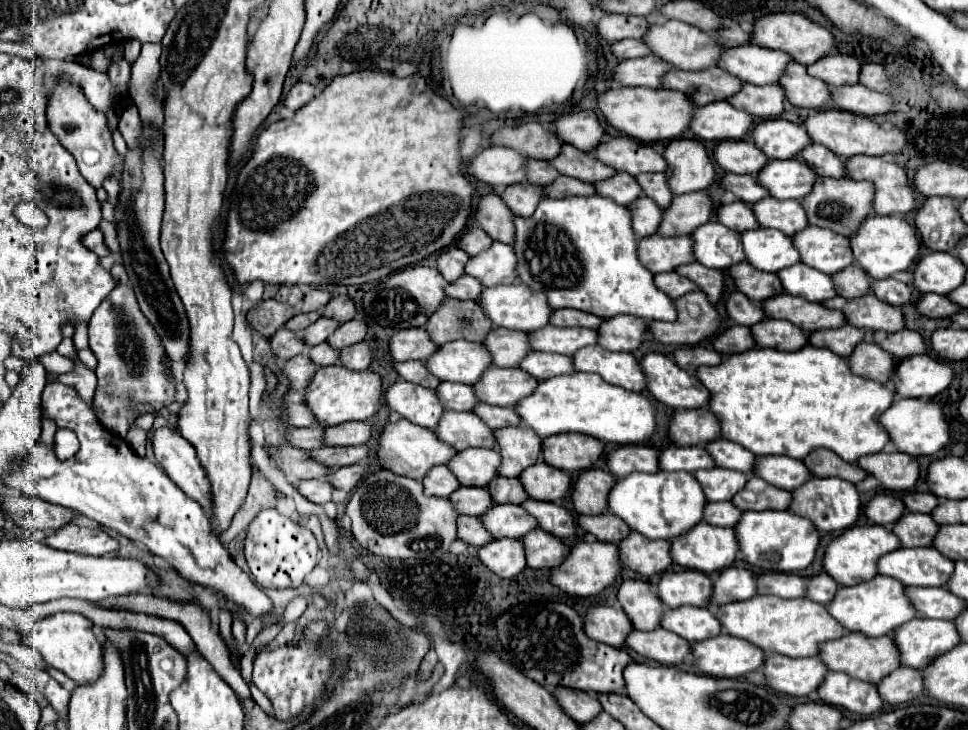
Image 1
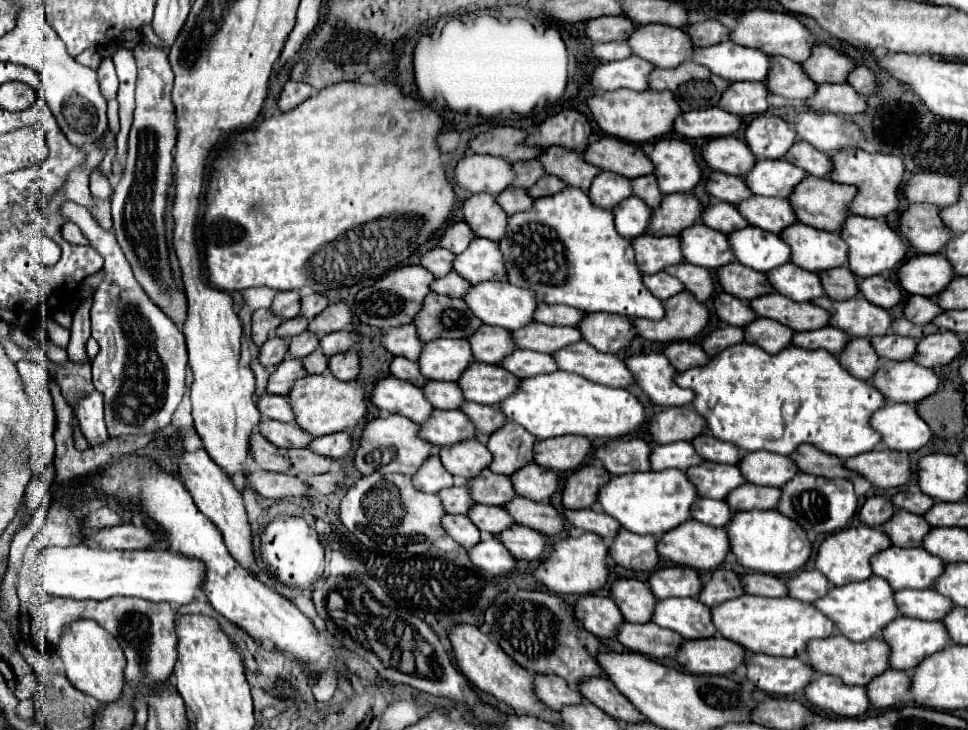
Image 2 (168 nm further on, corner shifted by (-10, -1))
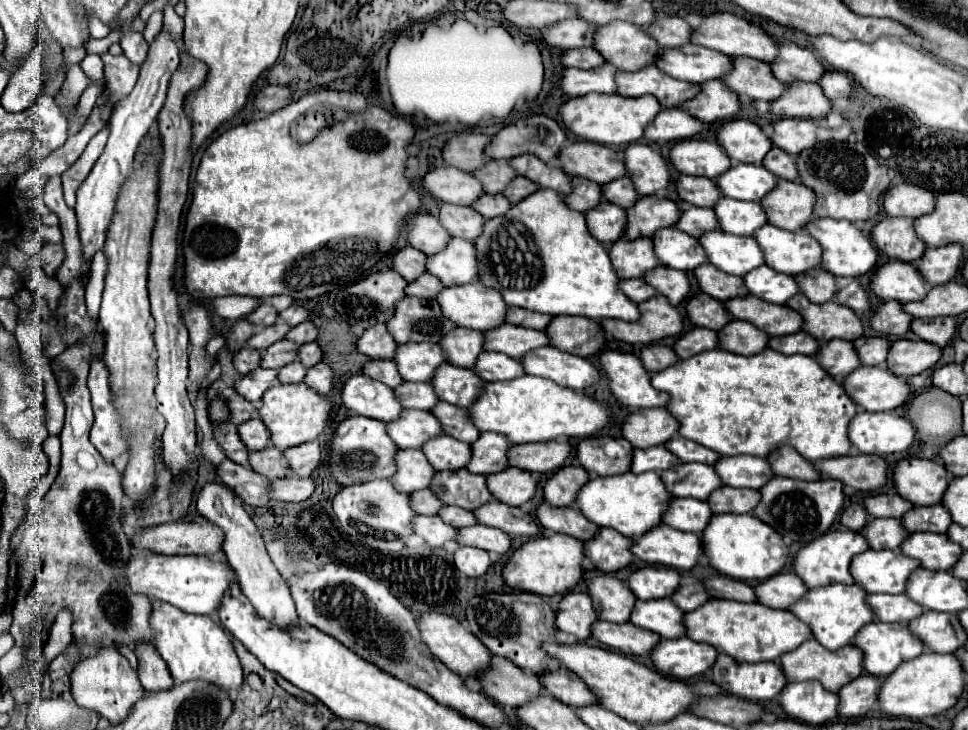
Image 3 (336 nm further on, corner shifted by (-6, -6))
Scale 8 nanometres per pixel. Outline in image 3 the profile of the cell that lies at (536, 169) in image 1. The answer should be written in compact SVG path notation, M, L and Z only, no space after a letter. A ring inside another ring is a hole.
M499 159L499 161L489 161L483 169L471 171L471 175L477 181L481 181L485 193L495 195L495 193L501 193L509 185L509 181L515 177L515 171L509 167L505 159Z

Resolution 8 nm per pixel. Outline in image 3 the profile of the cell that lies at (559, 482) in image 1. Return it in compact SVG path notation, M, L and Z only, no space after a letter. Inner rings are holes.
M507 467L503 469L503 473L487 475L487 487L491 489L493 499L511 507L519 507L535 495L537 481L531 477L529 471Z

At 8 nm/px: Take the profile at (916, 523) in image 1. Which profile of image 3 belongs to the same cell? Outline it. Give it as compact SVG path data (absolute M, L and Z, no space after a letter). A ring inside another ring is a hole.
M871 519L867 527L861 529L871 549L891 549L899 551L901 543L907 539L907 531L903 529L899 519Z

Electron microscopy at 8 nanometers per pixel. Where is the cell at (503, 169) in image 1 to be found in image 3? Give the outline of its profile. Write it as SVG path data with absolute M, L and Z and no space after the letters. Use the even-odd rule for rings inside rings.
M437 167L431 169L421 179L423 189L439 199L441 203L453 205L471 205L477 197L483 195L481 183L467 171L459 171L455 167Z

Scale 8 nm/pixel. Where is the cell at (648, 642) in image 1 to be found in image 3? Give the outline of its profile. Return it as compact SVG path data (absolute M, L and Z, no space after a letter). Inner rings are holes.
M595 621L595 625L591 625L591 637L605 647L625 655L649 655L651 649L659 643L657 633L635 627L631 623L619 625L609 621Z

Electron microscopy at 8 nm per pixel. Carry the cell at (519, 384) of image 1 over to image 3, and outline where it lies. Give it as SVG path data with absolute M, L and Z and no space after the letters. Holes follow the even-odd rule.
M447 363L435 369L435 377L431 379L431 385L441 401L467 409L477 399L483 381L479 381L479 377L471 369L453 367Z

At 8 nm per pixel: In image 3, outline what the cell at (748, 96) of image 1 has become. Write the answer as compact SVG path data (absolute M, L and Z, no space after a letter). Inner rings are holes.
M705 81L699 87L703 89L703 93L687 101L687 105L679 105L681 111L693 113L695 119L701 119L705 123L727 121L735 117L735 113L739 111L737 95L731 93L721 81Z

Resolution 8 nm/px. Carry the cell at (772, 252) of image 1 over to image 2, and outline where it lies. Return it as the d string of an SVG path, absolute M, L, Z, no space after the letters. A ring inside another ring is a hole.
M755 226L731 232L729 244L741 264L759 272L769 272L781 264L791 262L791 248L781 240L781 236L763 232Z

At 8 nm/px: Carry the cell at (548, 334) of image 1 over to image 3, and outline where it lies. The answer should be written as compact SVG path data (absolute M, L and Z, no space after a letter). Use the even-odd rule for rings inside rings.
M501 325L499 329L489 329L487 333L483 333L485 337L485 347L487 351L497 351L497 353L505 353L513 359L519 359L521 355L525 355L531 349L549 345L549 339L543 331L537 329L527 329L527 327L519 327L519 325Z

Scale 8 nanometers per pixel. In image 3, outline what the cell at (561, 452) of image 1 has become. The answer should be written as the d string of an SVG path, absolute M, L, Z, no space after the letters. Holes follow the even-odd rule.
M567 439L545 441L539 445L511 445L511 449L507 451L507 461L511 467L519 467L525 471L551 473L563 467L569 451L571 447Z

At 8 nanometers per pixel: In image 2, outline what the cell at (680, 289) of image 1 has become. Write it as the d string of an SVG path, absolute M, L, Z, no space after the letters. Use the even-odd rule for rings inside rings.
M657 272L653 276L643 276L643 282L659 300L667 300L667 298L685 290L683 284L679 284L679 280L675 280L675 276L667 274L667 272Z

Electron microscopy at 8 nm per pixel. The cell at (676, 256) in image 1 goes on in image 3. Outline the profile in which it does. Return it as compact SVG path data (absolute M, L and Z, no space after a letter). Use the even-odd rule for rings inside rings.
M647 237L633 241L629 239L615 241L609 249L609 259L619 279L641 277L645 271L655 269L659 265L653 253L653 243Z

